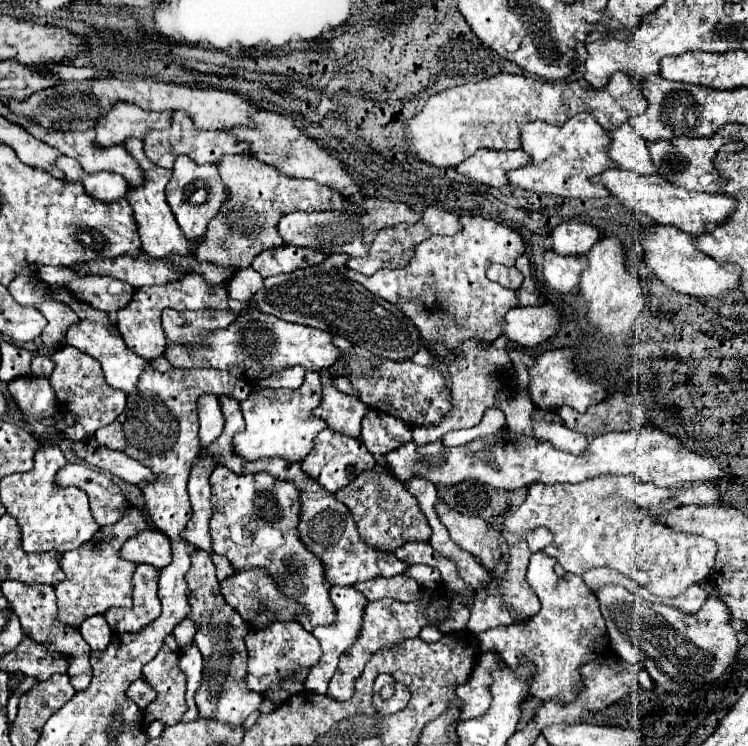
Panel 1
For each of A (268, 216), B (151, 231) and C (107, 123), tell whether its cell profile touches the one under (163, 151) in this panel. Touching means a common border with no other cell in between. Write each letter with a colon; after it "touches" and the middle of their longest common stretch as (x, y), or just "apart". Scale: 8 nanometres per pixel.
A: touches (227, 154)
B: touches (151, 160)
C: touches (159, 128)

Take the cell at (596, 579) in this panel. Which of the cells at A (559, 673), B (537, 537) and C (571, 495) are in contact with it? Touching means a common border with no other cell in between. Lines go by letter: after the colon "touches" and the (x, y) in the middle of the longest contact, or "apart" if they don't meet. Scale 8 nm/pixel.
A: touches (586, 585)
B: apart
C: touches (616, 570)

